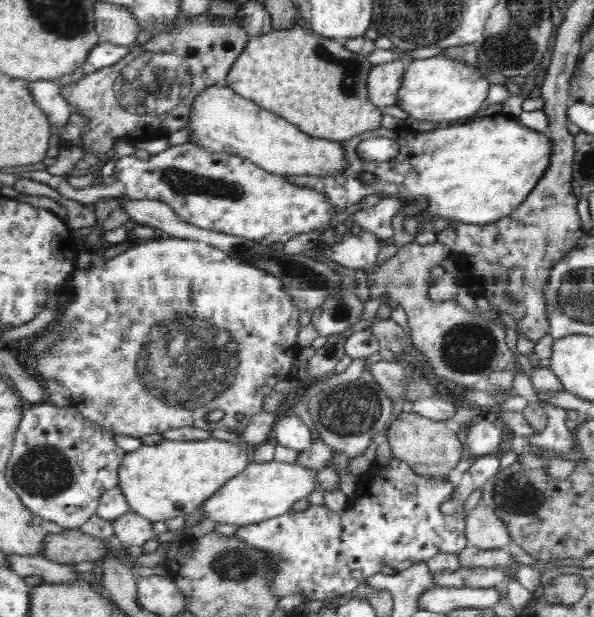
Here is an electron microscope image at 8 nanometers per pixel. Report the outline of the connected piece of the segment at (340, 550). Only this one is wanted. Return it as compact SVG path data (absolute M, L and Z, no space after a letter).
M397 457L391 458L389 462L385 464L380 464L377 460L374 460L371 468L359 476L357 480L356 491L349 495L349 506L344 513L335 513L331 509L327 508L326 505L309 505L305 510L295 512L293 510L282 514L281 516L276 516L267 520L262 520L258 523L253 523L250 525L243 525L239 527L235 532L235 536L239 540L242 540L245 544L250 545L253 548L259 549L263 553L267 553L267 559L271 561L271 565L274 566L274 582L270 584L270 588L274 589L274 593L279 598L285 598L285 596L291 596L295 592L302 592L307 601L310 600L326 600L336 598L338 595L348 595L359 584L367 584L367 578L373 576L373 574L381 573L383 568L389 567L398 571L409 569L413 564L419 564L422 562L427 562L433 559L436 555L440 553L448 553L459 555L461 550L463 550L468 542L465 532L466 516L469 514L470 510L463 511L463 504L459 506L459 510L455 514L443 514L441 512L440 506L450 499L450 496L454 493L456 485L448 480L439 480L438 478L430 478L430 476L423 476L422 473L417 473L411 468L411 465L399 460Z

